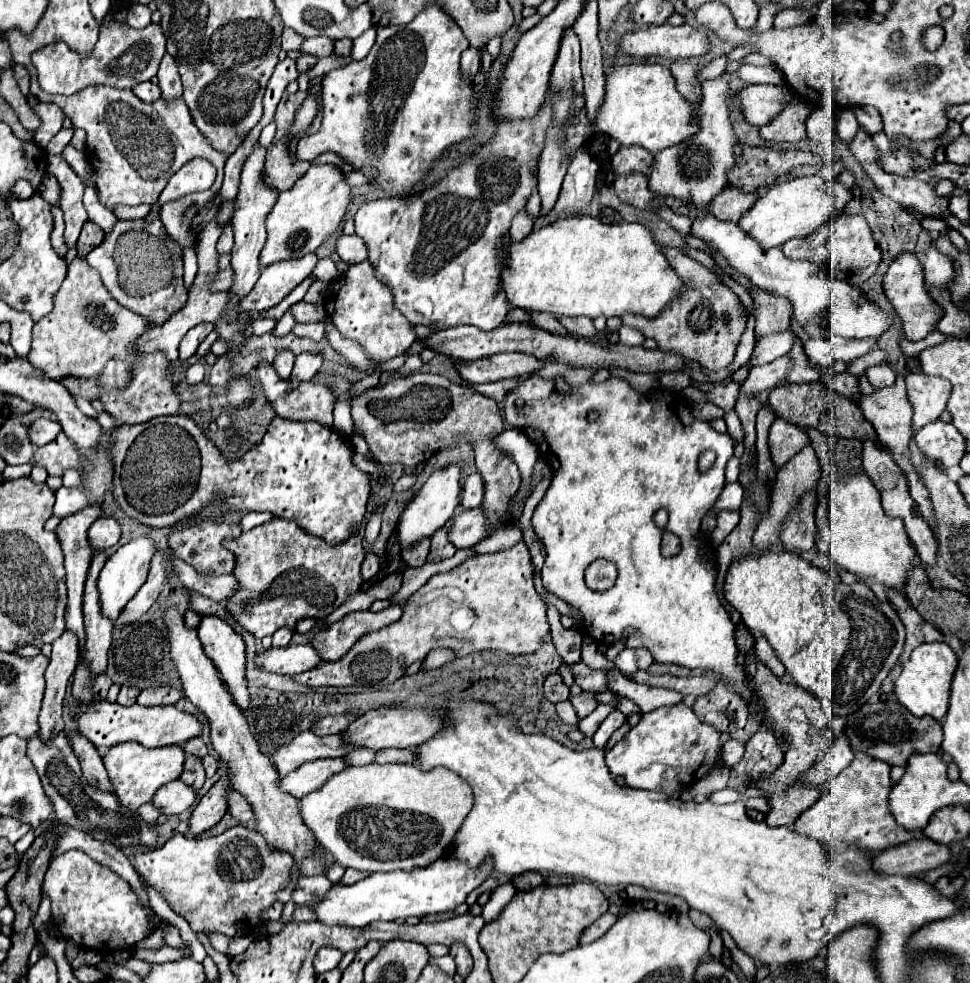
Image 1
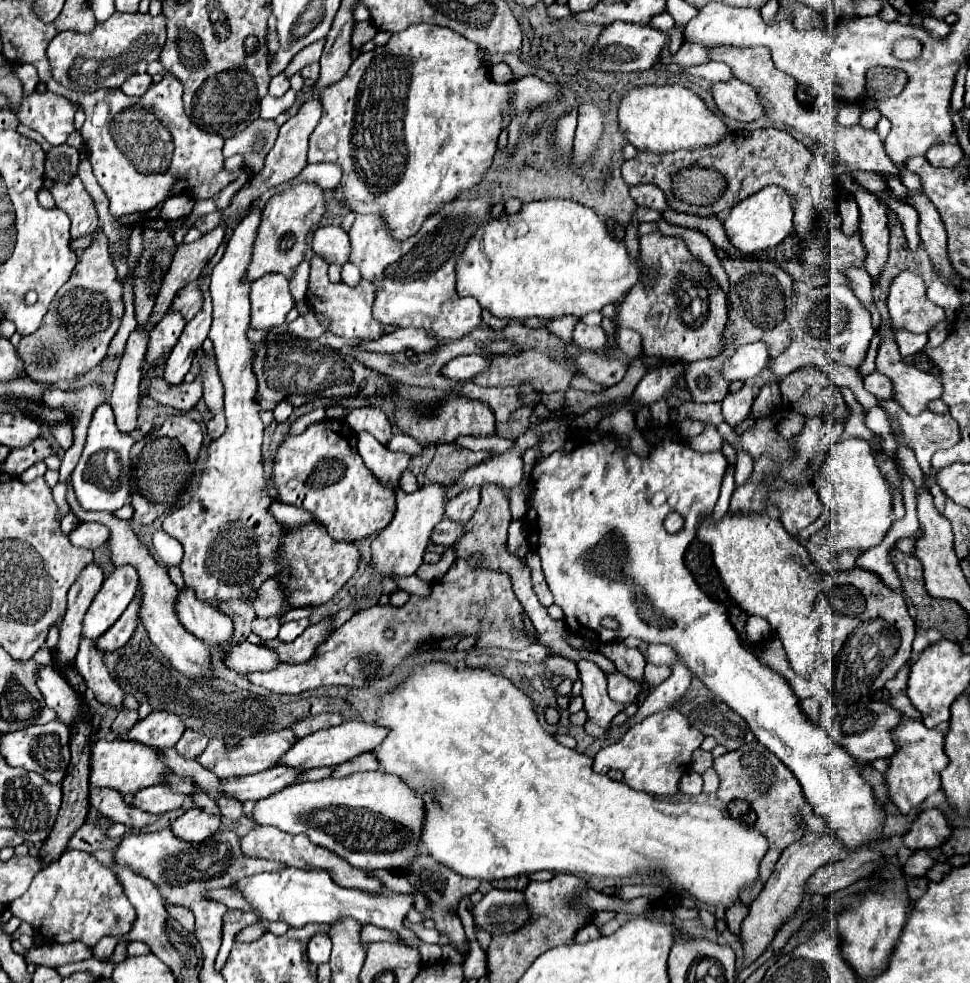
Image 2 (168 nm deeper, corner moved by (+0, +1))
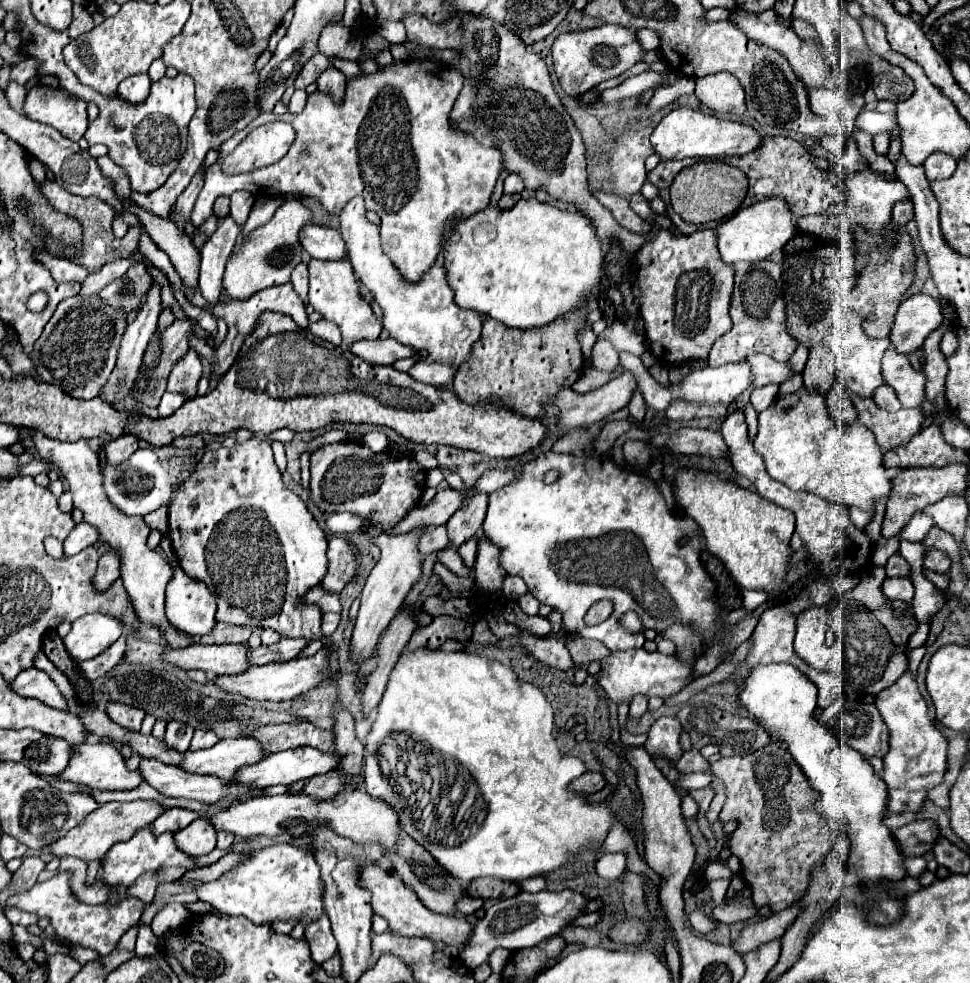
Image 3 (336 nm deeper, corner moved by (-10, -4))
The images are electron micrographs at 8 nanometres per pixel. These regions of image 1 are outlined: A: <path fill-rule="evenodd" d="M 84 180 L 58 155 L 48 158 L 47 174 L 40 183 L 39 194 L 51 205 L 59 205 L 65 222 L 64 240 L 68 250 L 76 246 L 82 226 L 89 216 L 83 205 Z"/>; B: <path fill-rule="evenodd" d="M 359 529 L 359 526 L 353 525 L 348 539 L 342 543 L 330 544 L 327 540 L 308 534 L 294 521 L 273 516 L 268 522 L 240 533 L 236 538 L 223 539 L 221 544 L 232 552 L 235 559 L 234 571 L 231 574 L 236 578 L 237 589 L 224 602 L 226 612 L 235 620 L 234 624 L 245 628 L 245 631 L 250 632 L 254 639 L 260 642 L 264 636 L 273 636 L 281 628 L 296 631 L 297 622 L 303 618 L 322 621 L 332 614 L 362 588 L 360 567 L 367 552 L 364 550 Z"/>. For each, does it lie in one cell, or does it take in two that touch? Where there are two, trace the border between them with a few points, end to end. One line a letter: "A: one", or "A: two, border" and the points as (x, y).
A: two, border (47, 173), (51, 173), (59, 184), (59, 204)
B: one

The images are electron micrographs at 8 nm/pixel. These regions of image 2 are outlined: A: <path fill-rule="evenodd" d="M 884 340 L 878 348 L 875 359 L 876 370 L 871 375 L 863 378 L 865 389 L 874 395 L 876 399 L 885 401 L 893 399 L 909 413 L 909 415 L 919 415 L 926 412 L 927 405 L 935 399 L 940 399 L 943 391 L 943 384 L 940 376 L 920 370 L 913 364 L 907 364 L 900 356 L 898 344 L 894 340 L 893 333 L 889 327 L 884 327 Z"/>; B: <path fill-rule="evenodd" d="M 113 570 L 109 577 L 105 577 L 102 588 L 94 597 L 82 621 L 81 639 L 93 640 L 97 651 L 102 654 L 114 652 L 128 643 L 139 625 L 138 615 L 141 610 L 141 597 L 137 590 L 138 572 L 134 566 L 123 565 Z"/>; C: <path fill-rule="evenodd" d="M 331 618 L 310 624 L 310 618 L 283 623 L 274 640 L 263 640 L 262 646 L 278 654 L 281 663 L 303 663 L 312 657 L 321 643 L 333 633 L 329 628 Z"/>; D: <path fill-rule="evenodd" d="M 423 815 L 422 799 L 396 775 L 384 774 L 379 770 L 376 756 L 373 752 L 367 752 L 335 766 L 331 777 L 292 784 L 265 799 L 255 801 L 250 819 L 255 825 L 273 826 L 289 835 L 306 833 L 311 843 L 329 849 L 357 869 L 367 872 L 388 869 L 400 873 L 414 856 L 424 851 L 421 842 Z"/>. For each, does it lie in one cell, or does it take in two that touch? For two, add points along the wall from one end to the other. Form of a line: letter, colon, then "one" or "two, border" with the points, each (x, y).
A: two, border (876, 370), (889, 379), (892, 385), (892, 398)
B: two, border (137, 595), (117, 618), (95, 642)
C: two, border (311, 624), (292, 640), (286, 642), (279, 638), (277, 639)
D: two, border (378, 770), (359, 771), (341, 777), (331, 777)

